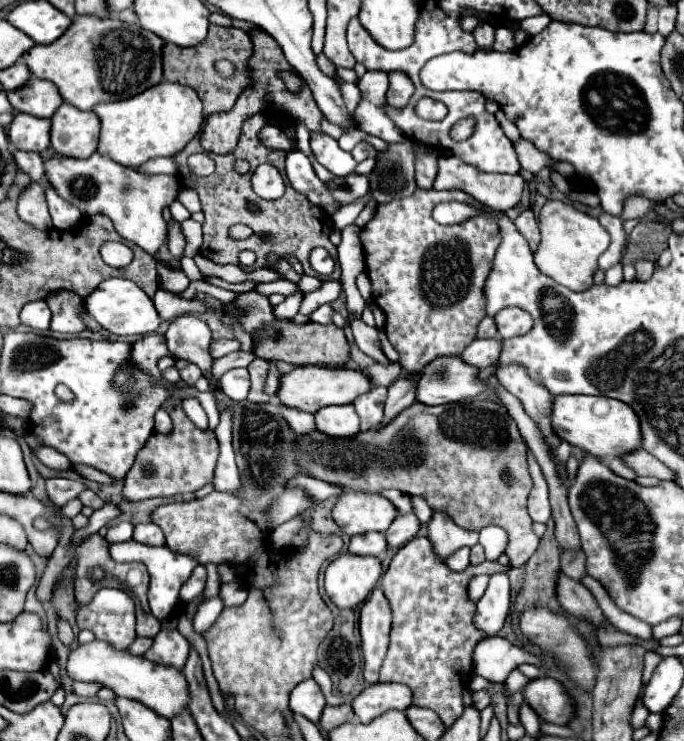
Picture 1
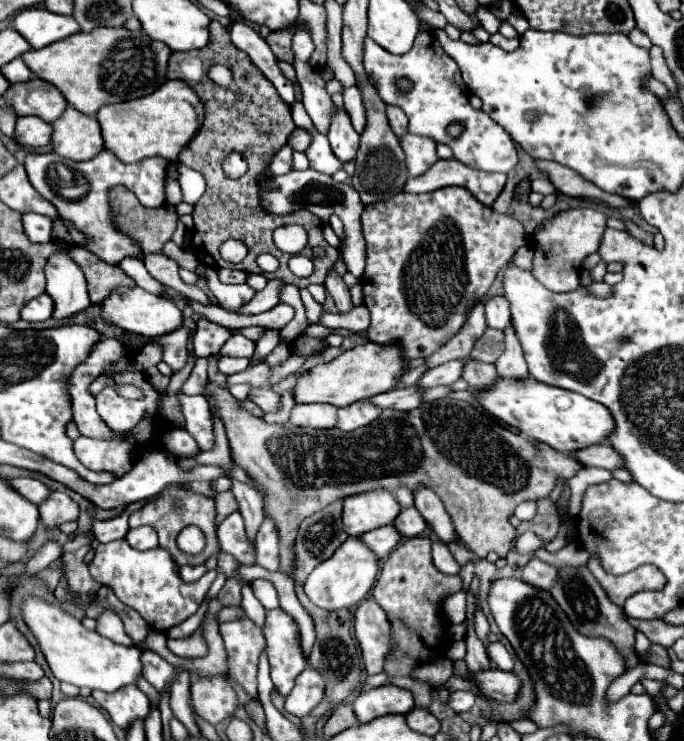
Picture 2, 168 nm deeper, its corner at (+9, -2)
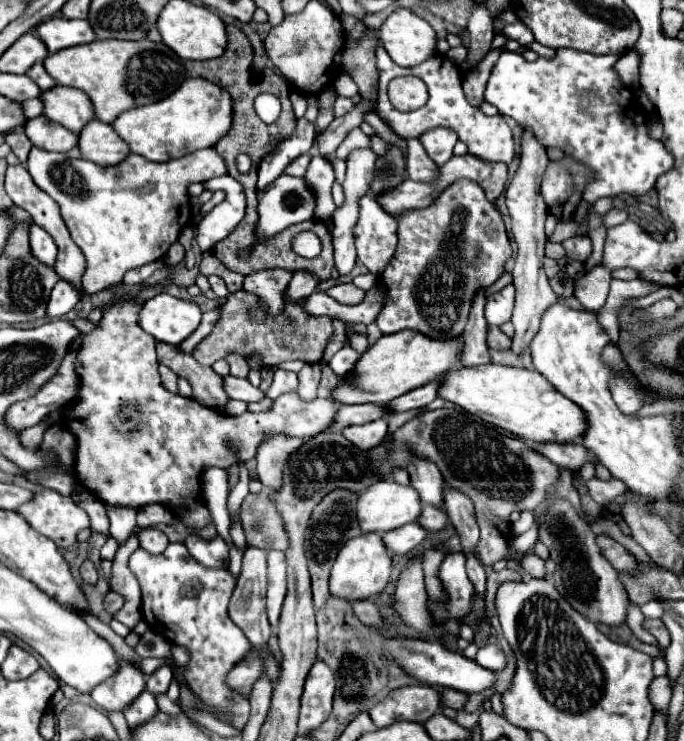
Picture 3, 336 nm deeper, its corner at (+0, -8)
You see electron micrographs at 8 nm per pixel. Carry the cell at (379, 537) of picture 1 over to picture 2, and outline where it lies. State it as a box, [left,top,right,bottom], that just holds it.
[361,524,401,558]

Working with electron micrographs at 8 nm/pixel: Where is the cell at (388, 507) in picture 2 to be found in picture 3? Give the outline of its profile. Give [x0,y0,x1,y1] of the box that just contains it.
[356,480,422,534]

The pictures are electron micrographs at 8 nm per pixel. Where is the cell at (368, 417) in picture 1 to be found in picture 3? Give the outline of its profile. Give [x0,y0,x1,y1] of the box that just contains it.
[342,420,388,448]

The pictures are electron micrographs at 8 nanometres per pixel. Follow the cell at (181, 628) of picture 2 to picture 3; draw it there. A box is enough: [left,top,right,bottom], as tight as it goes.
[228,546,243,579]

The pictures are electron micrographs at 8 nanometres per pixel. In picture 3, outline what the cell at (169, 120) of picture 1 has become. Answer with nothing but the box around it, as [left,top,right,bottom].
[112,78,232,162]

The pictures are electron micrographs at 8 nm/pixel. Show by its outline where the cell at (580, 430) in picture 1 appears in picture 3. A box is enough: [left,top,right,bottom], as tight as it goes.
[438,364,586,442]

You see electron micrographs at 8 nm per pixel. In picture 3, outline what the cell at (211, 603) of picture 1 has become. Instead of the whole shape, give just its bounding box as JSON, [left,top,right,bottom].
[202,468,232,546]

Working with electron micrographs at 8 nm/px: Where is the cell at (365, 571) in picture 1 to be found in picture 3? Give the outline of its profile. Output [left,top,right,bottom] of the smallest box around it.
[330,534,390,600]

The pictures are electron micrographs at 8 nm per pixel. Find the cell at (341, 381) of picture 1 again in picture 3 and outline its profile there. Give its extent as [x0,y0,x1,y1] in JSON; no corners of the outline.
[332,332,462,404]

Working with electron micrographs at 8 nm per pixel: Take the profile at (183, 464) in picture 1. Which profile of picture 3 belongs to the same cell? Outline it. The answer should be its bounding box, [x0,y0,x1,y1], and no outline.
[194,290,334,368]

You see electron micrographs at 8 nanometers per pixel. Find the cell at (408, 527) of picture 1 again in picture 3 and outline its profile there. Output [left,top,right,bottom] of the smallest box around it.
[418,506,448,532]

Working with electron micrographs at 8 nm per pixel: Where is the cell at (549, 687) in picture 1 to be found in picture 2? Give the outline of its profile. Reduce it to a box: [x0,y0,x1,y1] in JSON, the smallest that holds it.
[471,670,521,702]

